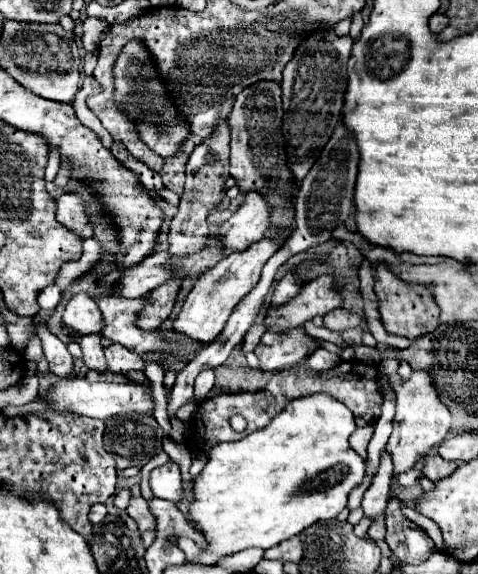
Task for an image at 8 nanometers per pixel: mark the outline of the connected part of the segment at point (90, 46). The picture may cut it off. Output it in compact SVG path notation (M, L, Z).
M87 17L85 25L83 25L85 33L83 33L83 39L81 39L83 49L85 49L85 51L95 51L97 45L99 45L99 41L107 35L109 27L111 27L111 25L109 25L105 19L99 19L99 17Z

